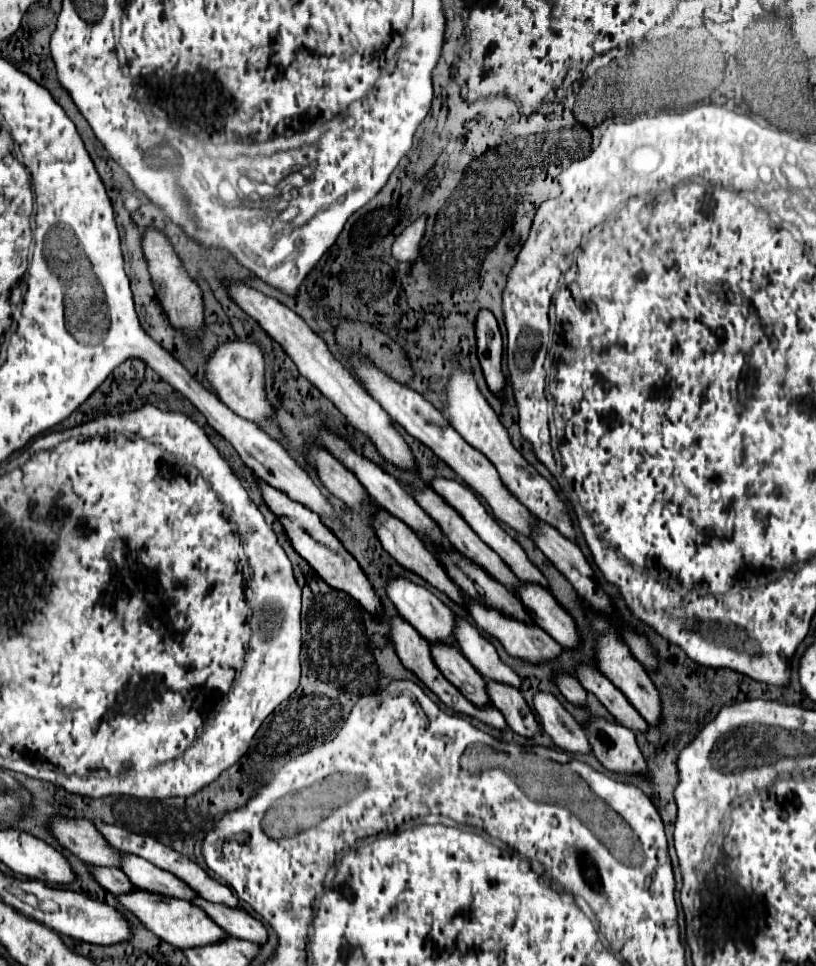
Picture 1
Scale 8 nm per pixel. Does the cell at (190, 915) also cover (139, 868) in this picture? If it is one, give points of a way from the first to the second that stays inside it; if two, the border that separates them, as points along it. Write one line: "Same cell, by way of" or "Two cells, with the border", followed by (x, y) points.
Two cells, with the border (134, 888), (146, 889), (148, 892), (160, 893), (161, 895), (167, 897), (176, 897), (180, 900), (188, 900)

